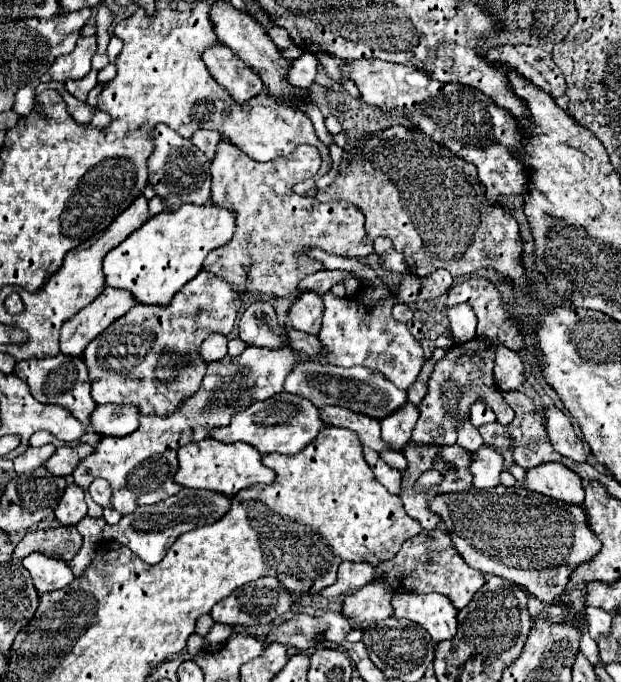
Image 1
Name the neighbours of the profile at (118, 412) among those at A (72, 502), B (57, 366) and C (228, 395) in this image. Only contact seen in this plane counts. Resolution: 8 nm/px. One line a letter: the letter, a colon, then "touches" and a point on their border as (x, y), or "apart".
A: apart
B: touches (89, 415)
C: touches (125, 435)

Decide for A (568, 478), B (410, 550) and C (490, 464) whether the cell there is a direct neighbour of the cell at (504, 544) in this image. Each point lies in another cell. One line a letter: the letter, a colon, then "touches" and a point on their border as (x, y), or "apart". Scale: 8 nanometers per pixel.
A: touches (548, 496)
B: touches (460, 555)
C: touches (485, 488)

